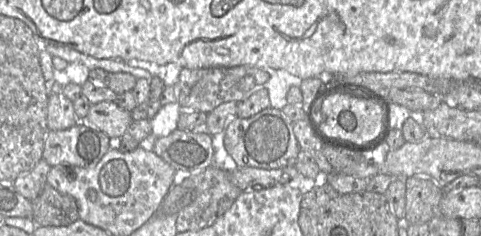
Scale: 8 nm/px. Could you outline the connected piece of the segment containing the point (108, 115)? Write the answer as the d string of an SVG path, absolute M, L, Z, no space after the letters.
M102 101L92 104L87 116L78 122L104 132L112 140L118 140L132 121L130 112L120 108L115 101Z

